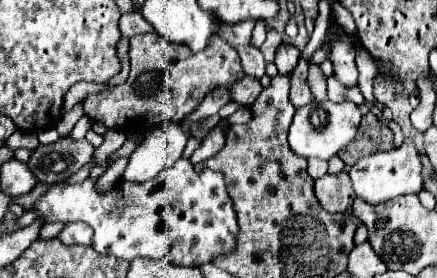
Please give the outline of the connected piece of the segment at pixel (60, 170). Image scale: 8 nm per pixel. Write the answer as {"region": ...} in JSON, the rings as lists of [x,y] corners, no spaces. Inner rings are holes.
{"region":[[[59,138],[49,146],[39,146],[31,154],[27,168],[31,168],[33,176],[37,178],[37,184],[51,186],[77,174],[79,168],[91,160],[91,156],[93,146],[85,138]]]}

